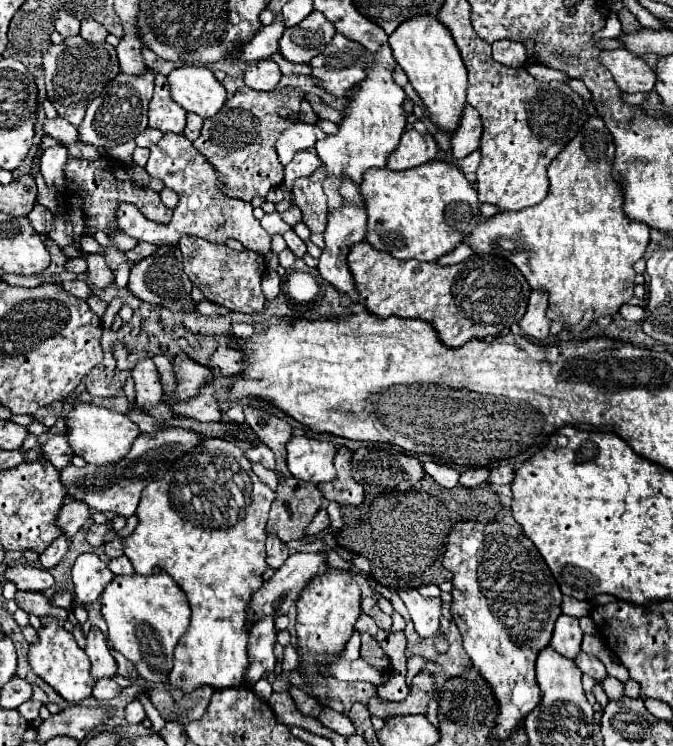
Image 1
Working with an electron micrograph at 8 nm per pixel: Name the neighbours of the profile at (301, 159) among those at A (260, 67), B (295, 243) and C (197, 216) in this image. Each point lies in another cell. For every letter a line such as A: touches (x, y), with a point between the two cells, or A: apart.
A: apart
B: apart
C: apart

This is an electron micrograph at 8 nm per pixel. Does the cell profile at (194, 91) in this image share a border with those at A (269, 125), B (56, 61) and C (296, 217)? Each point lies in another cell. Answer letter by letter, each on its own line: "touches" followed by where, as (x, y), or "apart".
A: touches (218, 111)
B: apart
C: apart

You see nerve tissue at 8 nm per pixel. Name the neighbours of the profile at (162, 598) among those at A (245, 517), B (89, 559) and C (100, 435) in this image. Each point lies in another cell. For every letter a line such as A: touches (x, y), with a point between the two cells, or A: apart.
A: touches (188, 604)
B: touches (106, 587)
C: apart

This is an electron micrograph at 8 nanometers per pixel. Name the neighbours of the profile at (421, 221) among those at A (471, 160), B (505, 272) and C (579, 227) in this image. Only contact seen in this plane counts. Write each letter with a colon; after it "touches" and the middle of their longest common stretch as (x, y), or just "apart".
A: touches (460, 169)
B: touches (395, 256)
C: touches (473, 230)

